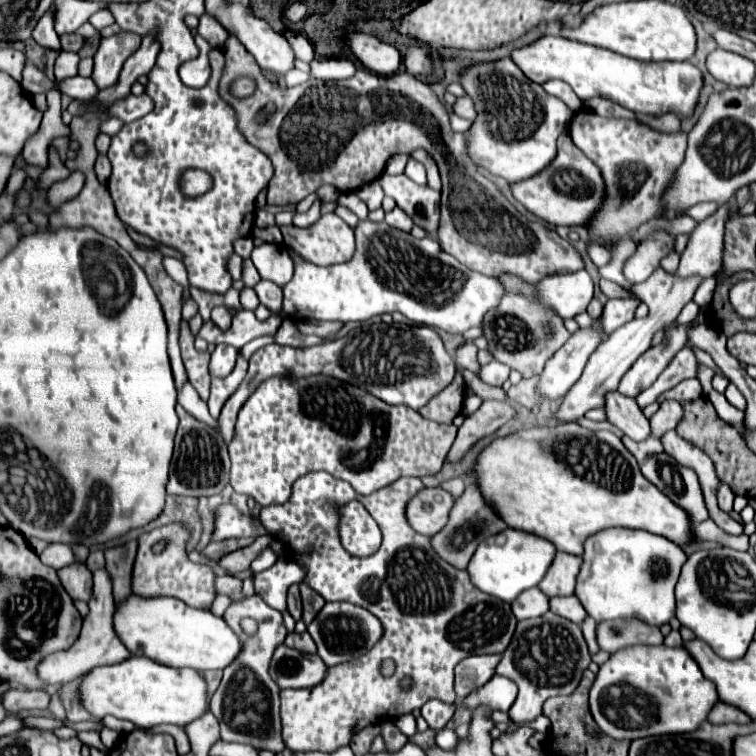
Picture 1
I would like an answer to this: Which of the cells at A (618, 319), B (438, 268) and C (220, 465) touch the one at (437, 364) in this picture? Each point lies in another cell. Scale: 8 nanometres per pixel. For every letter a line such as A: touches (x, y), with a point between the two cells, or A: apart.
A: apart
B: touches (367, 321)
C: touches (222, 436)

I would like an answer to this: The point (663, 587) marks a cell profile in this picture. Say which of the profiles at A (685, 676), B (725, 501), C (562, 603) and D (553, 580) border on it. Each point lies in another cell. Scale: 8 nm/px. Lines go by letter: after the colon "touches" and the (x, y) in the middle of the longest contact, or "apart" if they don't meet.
A: apart
B: apart
C: touches (581, 604)
D: touches (577, 575)

